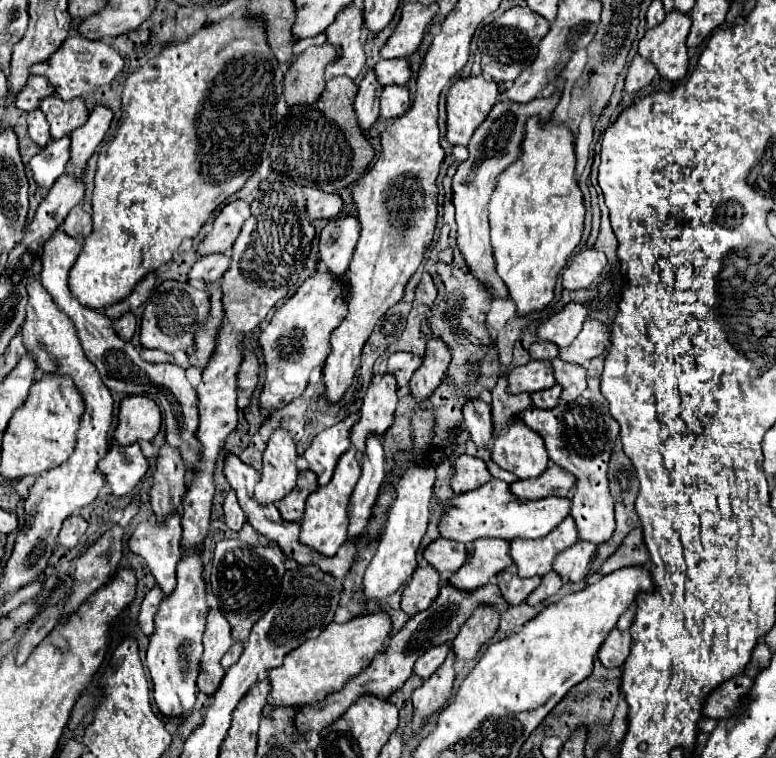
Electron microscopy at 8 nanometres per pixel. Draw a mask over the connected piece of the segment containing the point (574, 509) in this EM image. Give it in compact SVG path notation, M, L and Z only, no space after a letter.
M579 396L571 404L557 404L553 410L531 406L521 414L521 418L529 428L541 434L545 446L549 448L549 458L577 478L571 498L571 516L575 518L579 538L595 542L597 546L607 542L615 530L613 498L607 486L607 462L619 436L619 424L615 422L615 418L603 406L599 412L599 408L583 396Z

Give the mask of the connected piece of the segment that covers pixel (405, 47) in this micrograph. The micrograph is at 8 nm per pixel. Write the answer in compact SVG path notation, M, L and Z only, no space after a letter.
M419 2L403 4L401 20L395 26L393 34L389 36L389 40L385 42L385 46L381 48L381 58L411 56L419 48L435 12L437 12L437 4L429 4L429 6L423 6Z

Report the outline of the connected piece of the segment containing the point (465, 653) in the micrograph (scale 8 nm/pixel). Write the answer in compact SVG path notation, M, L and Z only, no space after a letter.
M479 606L471 618L461 626L457 638L453 640L453 652L459 660L471 660L479 648L495 636L499 626L499 610L495 606Z

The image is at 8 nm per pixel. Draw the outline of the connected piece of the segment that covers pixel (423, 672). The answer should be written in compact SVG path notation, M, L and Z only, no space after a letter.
M445 644L427 650L427 652L425 652L423 656L419 656L419 660L415 662L415 670L413 670L413 672L415 672L417 676L421 676L423 680L429 678L429 676L443 664L447 652L449 652L449 648L447 648Z

